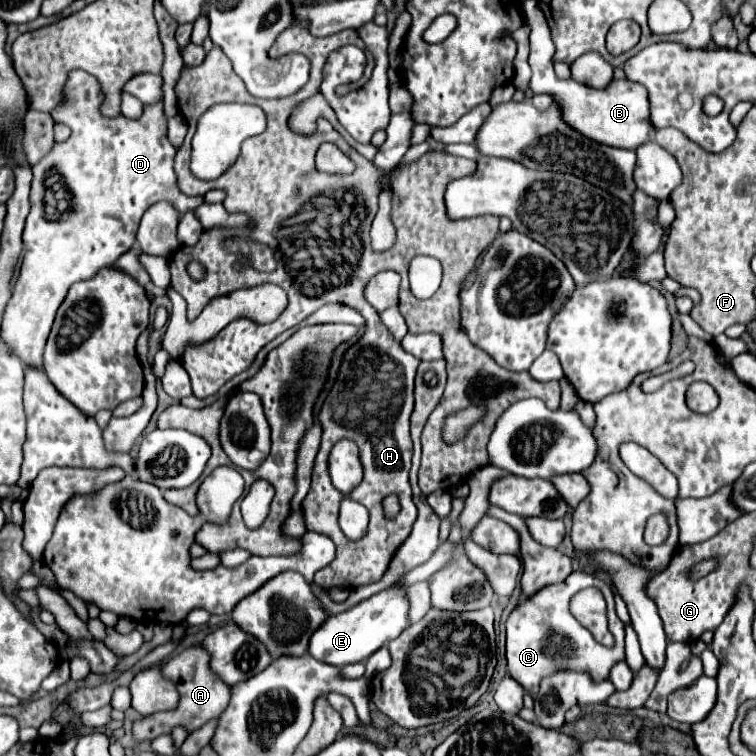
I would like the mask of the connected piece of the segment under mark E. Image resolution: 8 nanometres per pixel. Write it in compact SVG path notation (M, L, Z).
M392 585L376 595L372 595L366 601L360 601L358 605L350 607L348 611L342 611L338 615L332 615L326 619L316 633L310 639L310 655L314 659L320 659L334 667L344 667L350 663L360 663L368 659L376 649L384 647L388 641L396 639L406 627L408 627L408 601L402 587Z

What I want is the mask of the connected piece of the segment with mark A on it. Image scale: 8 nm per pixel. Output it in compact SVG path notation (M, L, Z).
M190 647L174 655L168 663L162 665L162 675L164 679L172 681L176 691L180 693L178 707L170 711L156 711L152 715L146 715L134 721L132 735L136 743L142 743L142 741L152 743L160 735L170 735L174 727L184 727L188 733L192 733L202 725L206 725L208 721L218 719L224 713L224 707L228 707L230 687L222 679L216 679L216 675L208 669L208 655L202 647Z

